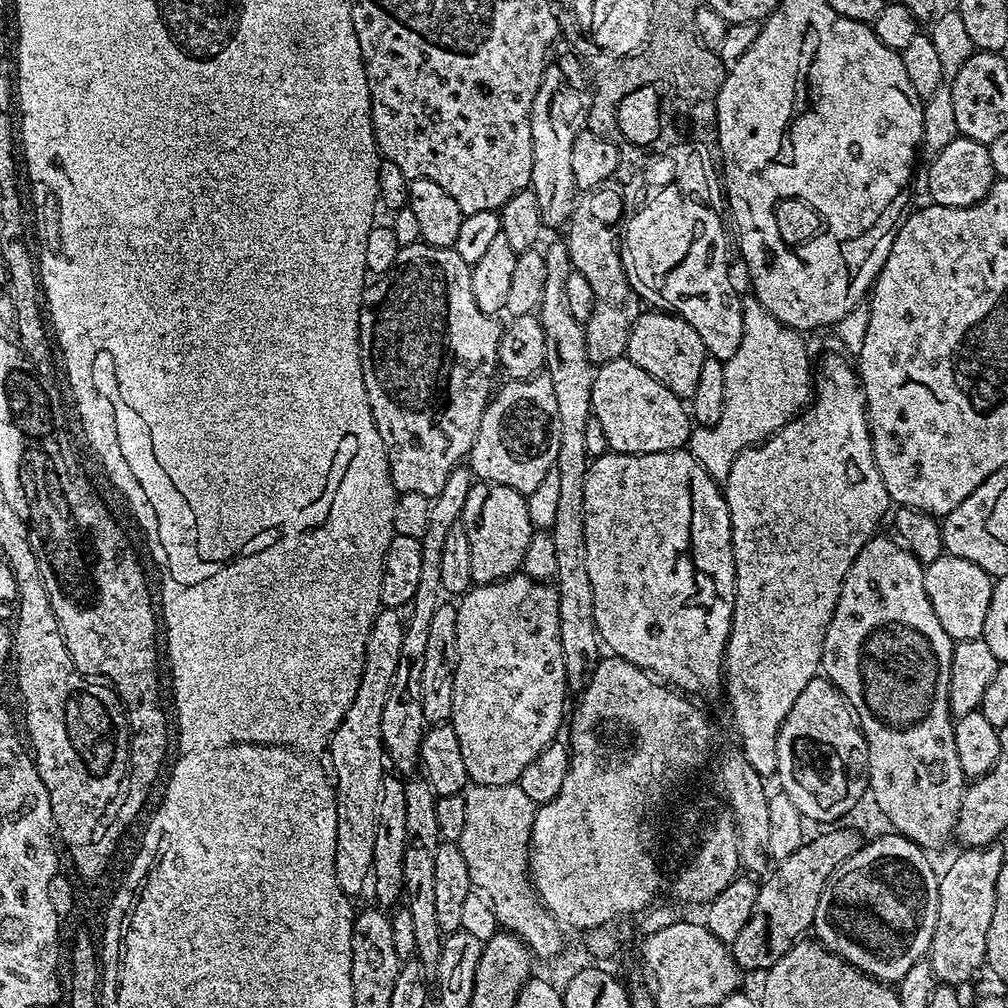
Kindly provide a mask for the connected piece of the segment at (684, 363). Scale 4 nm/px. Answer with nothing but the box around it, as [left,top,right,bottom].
[626,311,706,398]

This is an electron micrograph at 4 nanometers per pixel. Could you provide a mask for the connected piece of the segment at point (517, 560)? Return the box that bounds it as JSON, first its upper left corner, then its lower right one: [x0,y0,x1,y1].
[462,483,534,585]

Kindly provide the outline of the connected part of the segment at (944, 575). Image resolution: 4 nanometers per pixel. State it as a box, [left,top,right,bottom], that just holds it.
[924,554,994,642]

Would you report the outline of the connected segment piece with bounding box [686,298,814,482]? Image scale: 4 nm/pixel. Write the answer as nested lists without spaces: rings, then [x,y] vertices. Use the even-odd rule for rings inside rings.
[[[754,298],[744,300],[742,314],[742,346],[734,358],[723,361],[725,370],[725,405],[722,408],[722,418],[714,427],[693,431],[686,445],[687,451],[699,464],[711,474],[717,482],[727,481],[730,466],[734,466],[734,458],[738,454],[747,452],[764,440],[782,430],[795,416],[799,416],[802,409],[809,403],[814,392],[814,370],[812,374],[812,360],[808,357],[808,344],[803,335],[795,328],[787,328],[770,310],[766,310]]]

